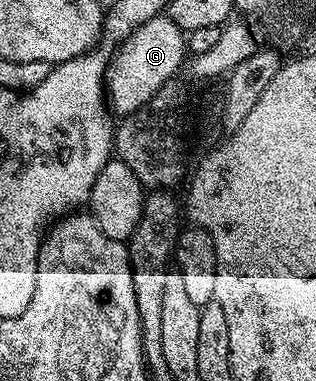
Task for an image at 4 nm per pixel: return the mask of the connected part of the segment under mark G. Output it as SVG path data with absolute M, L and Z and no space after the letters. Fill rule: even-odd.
M167 16L146 20L127 40L121 42L109 61L106 75L106 102L111 113L127 116L151 100L165 82L173 81L186 62L186 34Z

